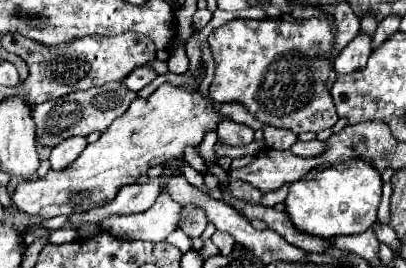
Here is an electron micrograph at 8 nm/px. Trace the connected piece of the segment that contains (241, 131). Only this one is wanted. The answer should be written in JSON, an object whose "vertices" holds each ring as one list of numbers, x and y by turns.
{"vertices":[[221,120,217,126,219,142,227,146,247,146,249,142,253,142,253,134,255,134,253,128,237,124,233,120]]}

